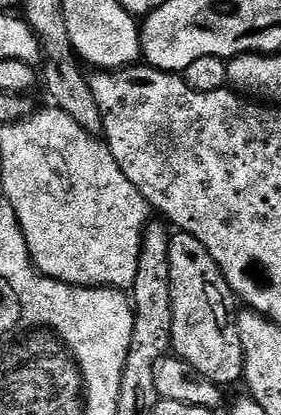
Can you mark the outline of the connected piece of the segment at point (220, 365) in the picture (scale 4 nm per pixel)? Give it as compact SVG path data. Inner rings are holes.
M182 232L172 233L169 240L169 284L173 328L171 347L174 357L193 364L201 376L230 388L243 376L243 349L236 315L231 315L233 295L221 268L209 256L205 244Z

